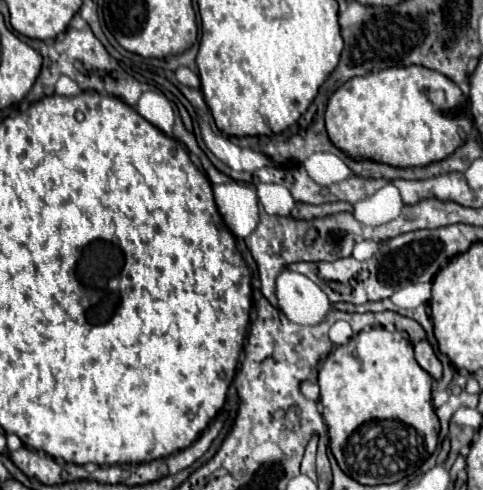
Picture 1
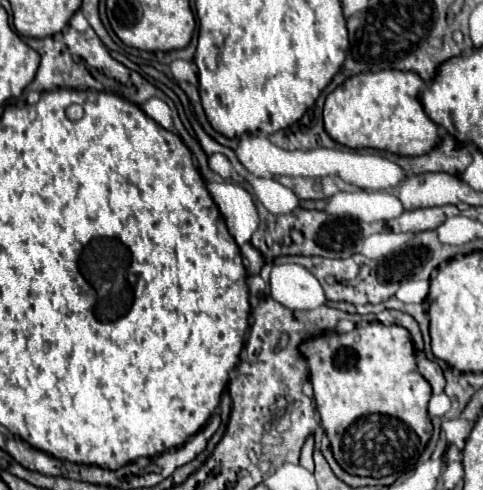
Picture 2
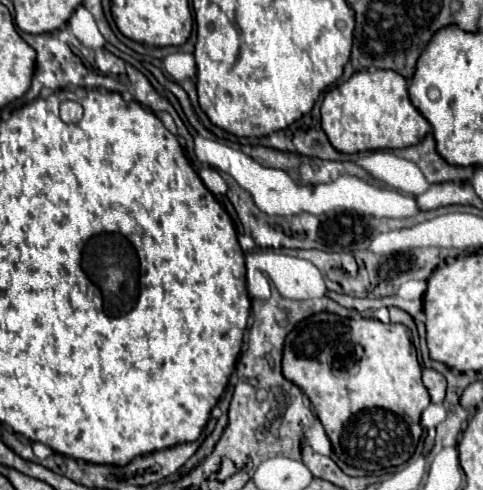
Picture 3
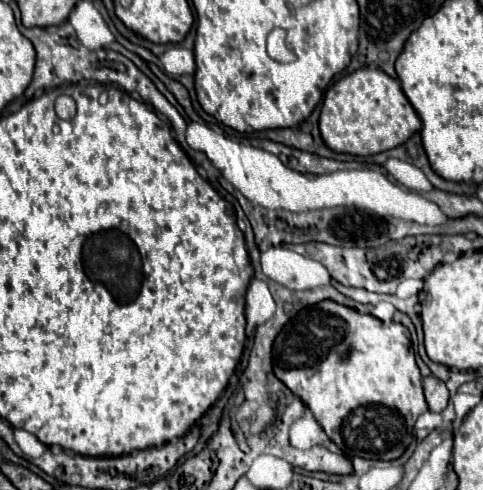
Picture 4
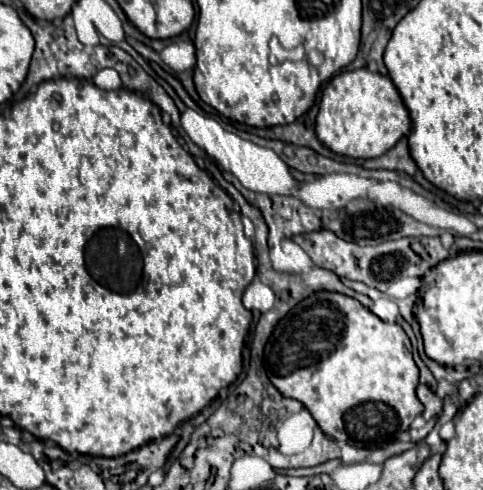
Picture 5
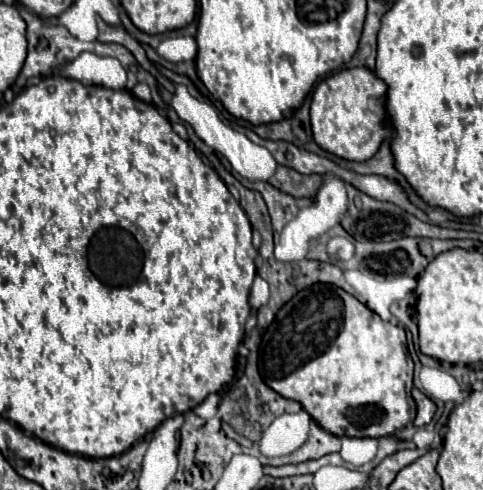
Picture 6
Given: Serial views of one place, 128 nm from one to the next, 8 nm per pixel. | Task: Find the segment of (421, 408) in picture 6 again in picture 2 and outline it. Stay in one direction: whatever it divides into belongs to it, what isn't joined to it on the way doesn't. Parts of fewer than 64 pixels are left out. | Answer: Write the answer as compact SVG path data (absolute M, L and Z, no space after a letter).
M420 356L418 372L428 380L428 384L432 386L434 394L442 394L444 392L444 374L442 374L442 368L436 362Z

